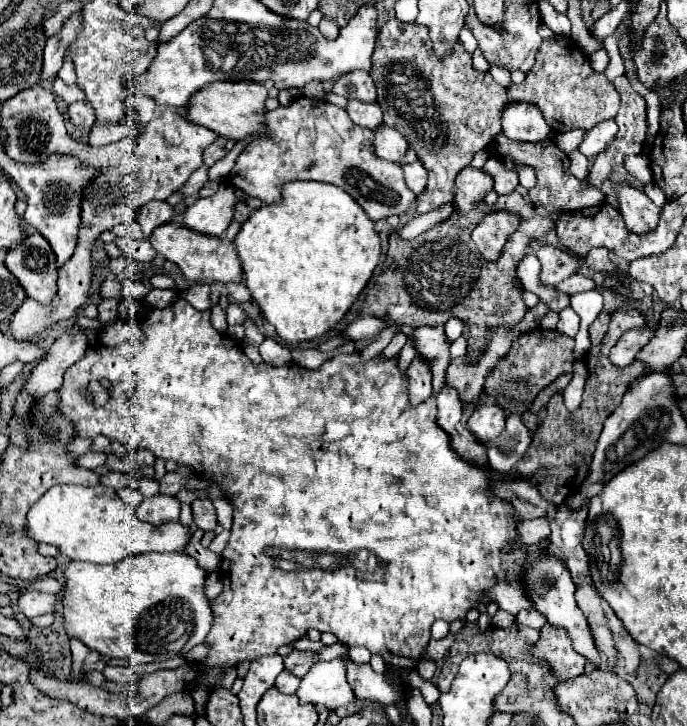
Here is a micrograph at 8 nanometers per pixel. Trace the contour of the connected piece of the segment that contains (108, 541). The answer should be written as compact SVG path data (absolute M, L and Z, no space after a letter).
M52 486L28 512L26 532L38 544L52 544L72 560L96 564L120 562L126 556L142 552L184 552L190 530L180 522L168 522L158 528L138 520L135 508L125 505L114 488L108 486Z

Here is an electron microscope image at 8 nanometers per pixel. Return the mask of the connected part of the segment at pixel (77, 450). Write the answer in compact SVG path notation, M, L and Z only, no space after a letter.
M74 438L74 440L66 446L66 450L72 452L72 454L76 454L76 456L80 456L80 454L90 452L90 444L92 444L92 440L86 440L86 438Z

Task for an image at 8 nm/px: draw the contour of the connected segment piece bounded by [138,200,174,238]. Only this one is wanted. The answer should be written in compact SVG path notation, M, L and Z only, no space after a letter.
M152 200L150 204L144 204L144 208L140 208L140 218L138 218L138 224L144 232L144 238L148 238L154 228L166 224L172 214L174 214L174 210L166 202Z

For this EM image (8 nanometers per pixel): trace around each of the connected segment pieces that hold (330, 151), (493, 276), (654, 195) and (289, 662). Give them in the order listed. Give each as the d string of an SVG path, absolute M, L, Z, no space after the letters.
M300 96L292 100L284 108L276 108L272 112L264 114L266 132L260 140L254 140L248 144L242 154L236 158L234 168L228 172L228 184L234 188L240 188L252 198L260 198L266 204L280 200L282 184L292 180L320 180L330 182L342 190L346 190L368 214L370 220L382 220L388 216L400 216L402 212L410 210L416 204L416 194L410 192L410 188L404 182L402 166L394 162L386 162L374 154L374 132L362 126L352 124L344 108L338 108L334 104L328 104L326 100L314 100Z
M518 192L506 194L505 201L506 205L502 204L504 212L514 212L514 208L518 208L514 214L520 216L520 226L516 234L510 236L496 262L472 260L474 246L470 244L470 232L474 222L466 222L466 228L452 228L452 224L460 220L448 218L414 240L402 240L398 234L392 234L388 238L382 270L366 290L366 300L362 308L358 308L358 316L376 316L402 326L436 326L446 324L450 318L460 318L464 322L462 336L468 342L466 358L476 362L476 358L488 348L488 330L498 326L514 328L526 314L528 306L524 304L522 292L514 286L516 266L526 256L524 250L530 240L554 230L554 218L560 214L554 212L550 218L542 218Z
M652 181L644 186L643 191L654 204L662 208L664 204L668 202L668 199L666 198L664 192L662 192L662 190L659 188L659 186L653 183L654 182Z
M292 650L290 654L284 656L284 670L288 670L294 676L304 676L310 666L312 666L312 656L314 652L300 652L300 650Z

